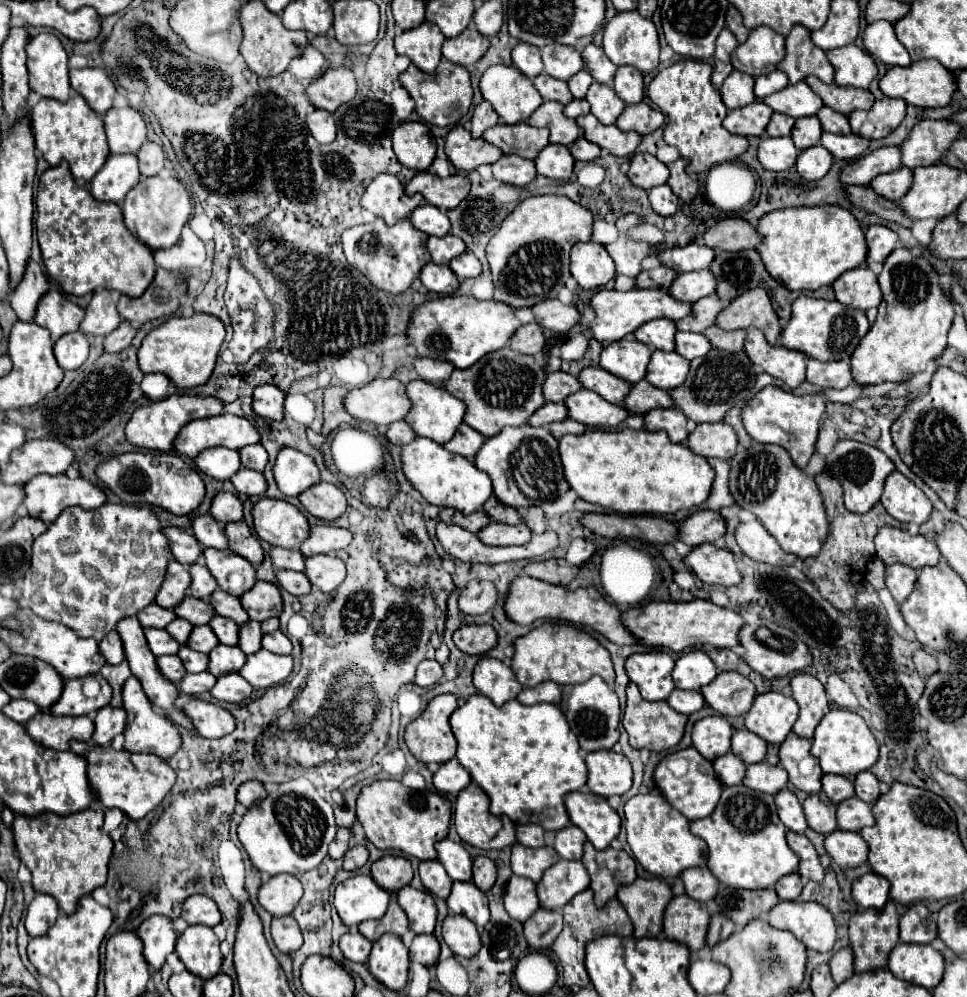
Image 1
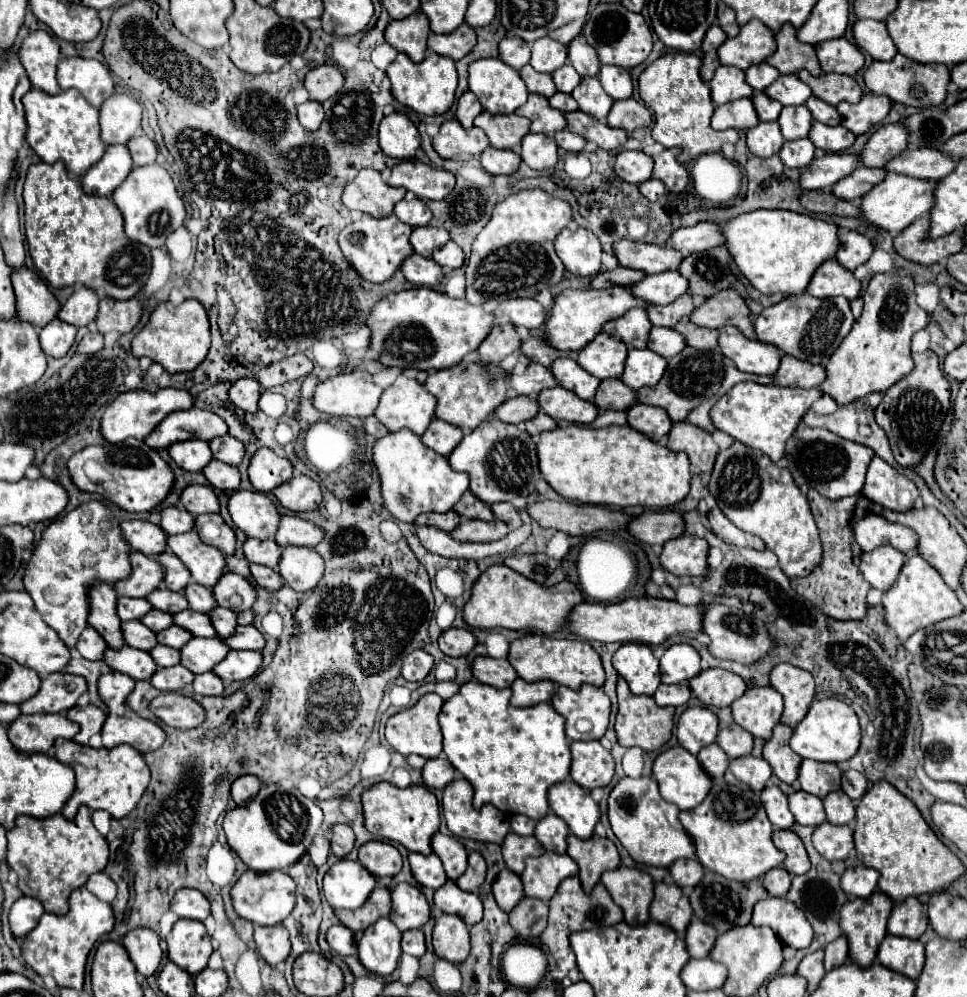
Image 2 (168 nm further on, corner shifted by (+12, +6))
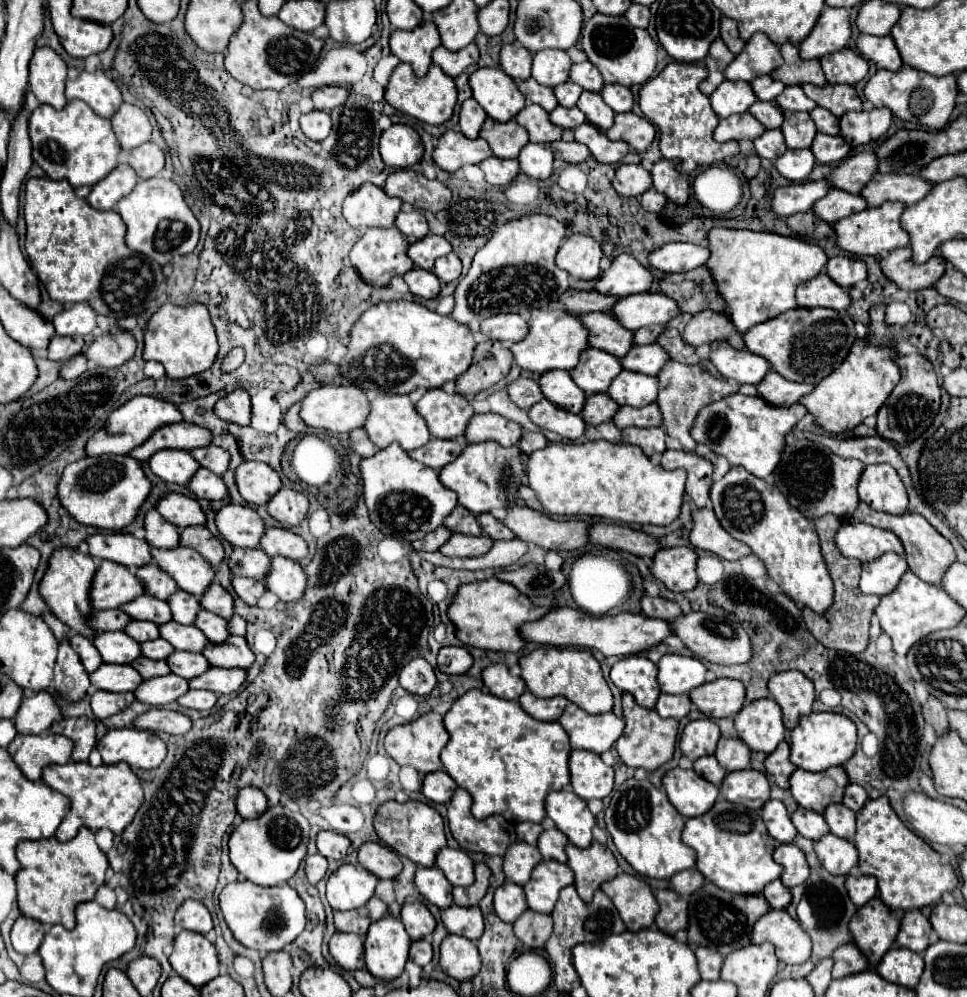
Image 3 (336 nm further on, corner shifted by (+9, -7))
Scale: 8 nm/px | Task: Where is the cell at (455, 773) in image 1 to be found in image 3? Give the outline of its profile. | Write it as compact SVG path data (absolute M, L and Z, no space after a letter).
M444 771L428 773L422 783L422 795L434 803L448 803L454 795L454 789L456 789L454 779Z

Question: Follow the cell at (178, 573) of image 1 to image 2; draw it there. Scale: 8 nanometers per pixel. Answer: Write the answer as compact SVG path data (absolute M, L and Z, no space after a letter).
M135 552L131 554L131 566L131 576L113 586L119 596L147 598L147 594L151 594L163 584L163 566L157 560Z

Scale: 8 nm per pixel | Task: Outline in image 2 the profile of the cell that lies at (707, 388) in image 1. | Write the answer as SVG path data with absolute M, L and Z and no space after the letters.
M687 346L681 354L673 356L667 364L667 370L661 378L661 382L653 388L643 388L639 390L639 402L641 404L651 404L651 406L661 406L669 412L669 418L673 422L681 422L687 418L695 406L699 406L703 400L713 398L725 378L725 356L707 352L707 350L695 350Z

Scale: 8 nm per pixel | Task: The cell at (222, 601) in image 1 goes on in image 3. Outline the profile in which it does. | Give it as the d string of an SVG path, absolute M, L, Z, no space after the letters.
M178 589L174 595L170 595L170 599L166 599L166 603L170 605L172 619L182 625L192 625L196 619L196 613L200 609L198 599L182 589Z

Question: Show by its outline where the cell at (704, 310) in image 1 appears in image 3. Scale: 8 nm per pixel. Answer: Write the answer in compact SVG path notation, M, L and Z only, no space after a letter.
M654 325L654 327L640 327L638 331L634 331L634 345L646 345L646 343L656 343L658 335L662 333L664 327Z

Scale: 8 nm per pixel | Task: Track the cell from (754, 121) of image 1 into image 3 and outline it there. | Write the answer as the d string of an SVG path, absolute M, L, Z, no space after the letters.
M746 111L746 113L738 113L738 115L730 115L726 119L720 119L720 123L714 131L714 139L718 143L730 141L730 139L734 139L734 141L756 139L764 131L766 131L766 127L762 127L762 123Z

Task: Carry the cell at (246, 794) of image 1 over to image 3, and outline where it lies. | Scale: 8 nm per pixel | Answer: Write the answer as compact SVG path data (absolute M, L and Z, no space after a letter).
M246 787L238 793L236 807L238 807L238 813L242 815L242 819L256 819L268 809L268 801L260 789Z

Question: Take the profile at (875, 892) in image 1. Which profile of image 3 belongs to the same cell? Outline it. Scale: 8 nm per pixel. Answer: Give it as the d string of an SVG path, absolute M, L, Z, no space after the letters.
M850 873L846 877L846 891L852 899L852 903L856 907L862 907L864 903L868 903L870 899L876 897L878 887L876 887L876 879L872 875L858 875L858 873Z

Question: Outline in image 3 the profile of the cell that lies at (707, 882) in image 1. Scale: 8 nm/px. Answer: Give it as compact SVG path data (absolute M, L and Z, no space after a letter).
M688 869L688 871L680 871L676 873L672 879L672 887L674 891L678 891L680 895L692 895L694 891L698 891L698 887L702 887L704 883L704 877L698 869Z

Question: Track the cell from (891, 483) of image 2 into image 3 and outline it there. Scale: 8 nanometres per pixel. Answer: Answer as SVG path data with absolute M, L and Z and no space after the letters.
M866 465L858 483L860 501L868 503L874 511L902 515L908 511L908 495L898 473L886 465Z

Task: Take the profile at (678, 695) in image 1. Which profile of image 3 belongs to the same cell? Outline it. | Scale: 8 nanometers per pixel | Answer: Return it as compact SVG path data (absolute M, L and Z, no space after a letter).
M662 693L658 697L658 703L656 703L656 711L660 717L674 717L674 719L682 719L690 713L690 697L684 693L684 695L666 695Z

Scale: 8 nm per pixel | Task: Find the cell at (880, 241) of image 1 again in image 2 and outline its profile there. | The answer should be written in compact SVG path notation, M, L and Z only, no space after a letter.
M841 230L839 232L841 238L841 248L837 252L837 260L847 268L847 270L855 270L859 264L867 262L869 256L873 254L875 246L871 242L871 238L867 238L865 234L853 232L853 230Z

